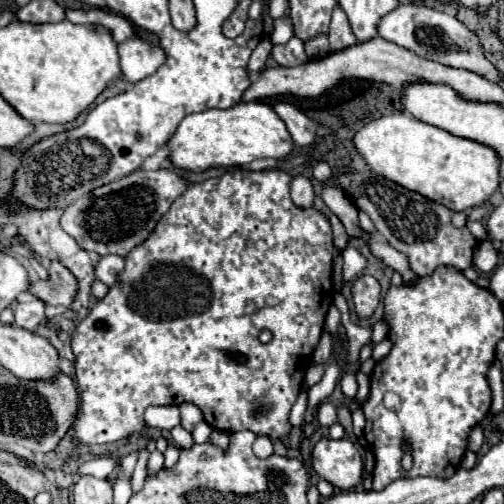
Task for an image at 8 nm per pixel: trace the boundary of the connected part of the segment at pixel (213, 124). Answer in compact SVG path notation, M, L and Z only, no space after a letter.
M241 102L231 108L211 108L185 116L171 140L167 140L169 160L175 168L187 172L207 172L215 166L241 166L257 158L285 158L293 140L285 122L263 102Z

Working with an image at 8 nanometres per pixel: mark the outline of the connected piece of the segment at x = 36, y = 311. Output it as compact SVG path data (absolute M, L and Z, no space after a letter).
M29 292L21 293L12 303L11 309L15 314L15 326L21 326L25 330L33 330L41 324L45 324L45 304L31 295Z

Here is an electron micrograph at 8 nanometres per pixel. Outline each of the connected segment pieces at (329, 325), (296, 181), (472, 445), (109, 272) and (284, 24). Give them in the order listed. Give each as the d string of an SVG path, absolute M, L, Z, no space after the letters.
M331 304L329 312L327 312L327 320L325 320L325 332L331 334L331 336L335 336L339 324L341 324L341 312L337 310L335 304Z
M297 176L291 182L291 200L299 208L311 208L313 206L313 184L305 176Z
M475 426L473 432L471 432L471 436L469 436L469 450L471 452L479 452L481 446L483 446L483 440L485 440L483 428L481 426Z
M101 256L99 264L95 268L95 278L111 286L117 280L117 274L123 268L123 258L121 256Z
M281 16L281 18L275 20L275 30L271 34L271 42L273 44L285 44L291 38L291 32L293 32L291 18L289 16Z

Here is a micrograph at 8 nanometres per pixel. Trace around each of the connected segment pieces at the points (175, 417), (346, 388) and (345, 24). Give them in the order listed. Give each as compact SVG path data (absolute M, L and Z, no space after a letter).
M151 406L145 410L145 422L149 428L163 428L171 430L181 424L179 408L177 406Z
M351 372L343 374L343 378L341 378L341 390L343 390L343 394L349 396L349 398L356 396L358 384L357 380L355 380L355 374L351 374Z
M335 6L333 10L333 18L331 18L331 24L329 24L329 42L331 42L331 50L343 50L347 46L353 46L357 42L355 34L351 32L351 26L349 26L349 20L345 16L345 12Z

